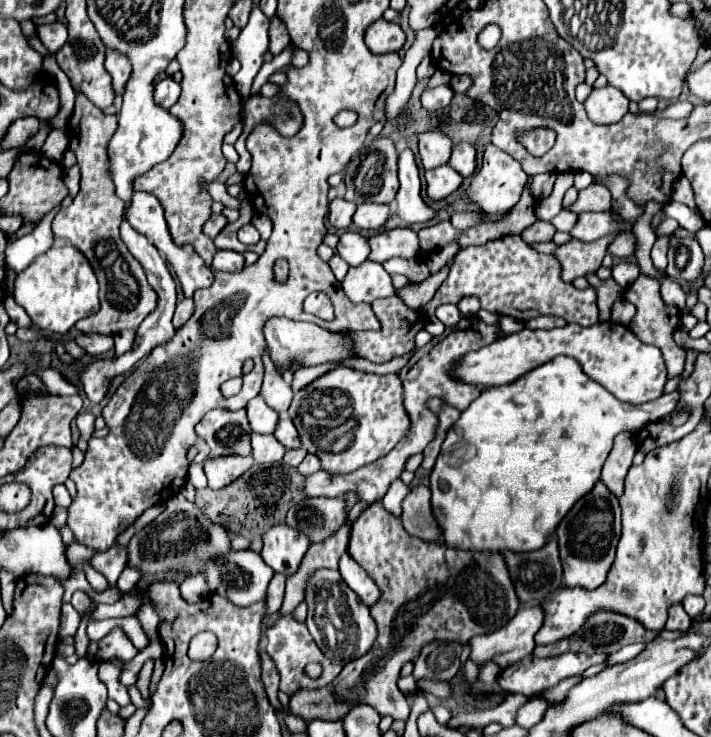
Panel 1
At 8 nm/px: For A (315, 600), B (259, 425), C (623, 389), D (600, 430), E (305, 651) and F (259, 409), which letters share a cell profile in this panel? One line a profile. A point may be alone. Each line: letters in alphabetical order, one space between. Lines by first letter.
A
B F
C
D
E

